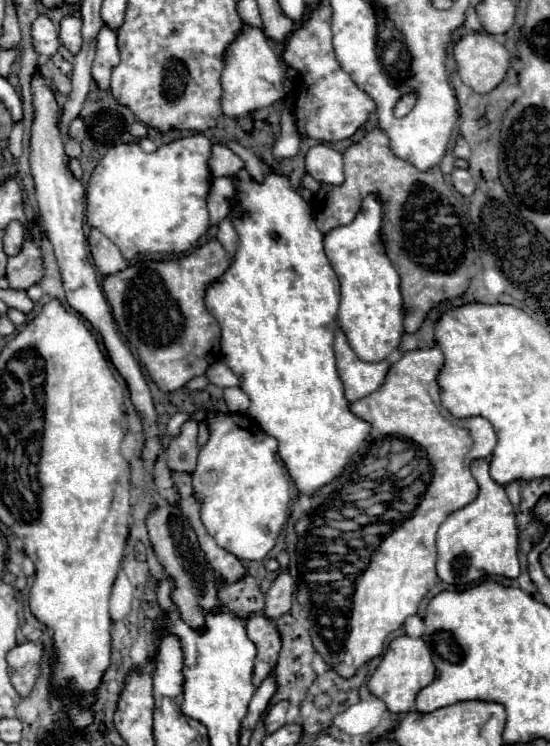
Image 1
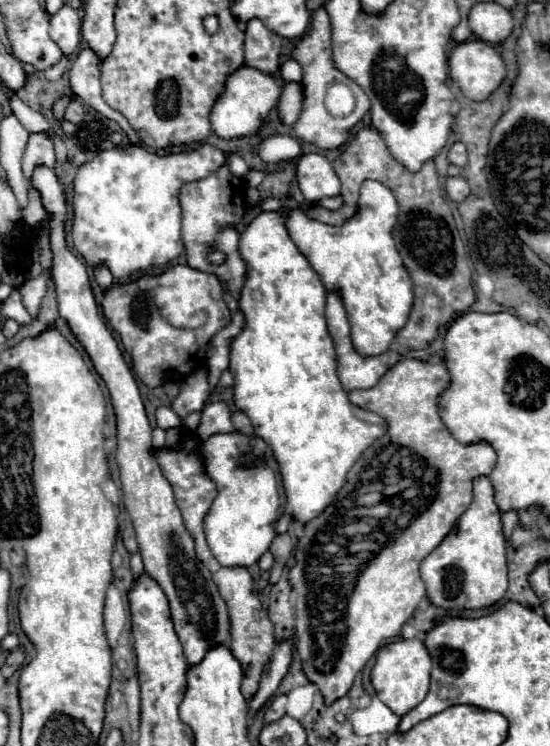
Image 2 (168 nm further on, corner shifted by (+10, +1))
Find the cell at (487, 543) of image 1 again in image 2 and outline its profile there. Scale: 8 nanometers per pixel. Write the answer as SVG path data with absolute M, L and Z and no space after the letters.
M488 477L474 479L474 501L456 521L448 537L422 561L420 575L430 603L448 611L492 607L504 597L508 587L506 539L494 501L494 487Z

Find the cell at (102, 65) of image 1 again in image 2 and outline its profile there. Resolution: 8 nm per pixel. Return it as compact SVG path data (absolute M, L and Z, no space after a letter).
M82 49L70 69L70 91L80 97L84 103L88 103L90 107L94 107L98 113L102 113L104 117L116 121L122 131L128 135L130 144L140 145L139 136L134 133L134 129L128 125L126 117L122 117L122 113L110 109L106 105L106 101L102 99L102 91L100 91L100 69L98 69L98 57L94 55L94 51L90 49Z

